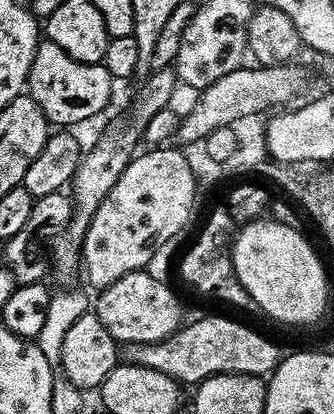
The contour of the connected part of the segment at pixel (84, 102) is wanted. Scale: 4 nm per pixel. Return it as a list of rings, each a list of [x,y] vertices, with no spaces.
[[[47,39],[41,40],[36,48],[34,61],[30,67],[30,75],[26,86],[27,96],[32,97],[46,115],[49,126],[74,127],[91,117],[96,117],[108,105],[112,97],[112,73],[107,64],[87,65],[78,63],[58,43]]]

